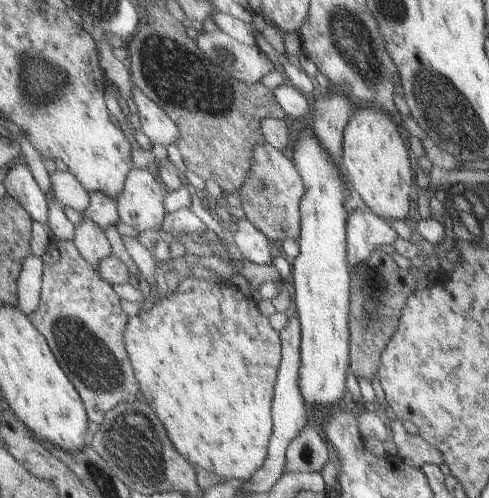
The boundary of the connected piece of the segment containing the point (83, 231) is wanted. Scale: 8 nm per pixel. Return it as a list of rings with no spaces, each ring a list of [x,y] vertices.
[[[85,217],[76,226],[74,241],[81,254],[96,270],[101,261],[113,256],[105,231],[91,217]]]

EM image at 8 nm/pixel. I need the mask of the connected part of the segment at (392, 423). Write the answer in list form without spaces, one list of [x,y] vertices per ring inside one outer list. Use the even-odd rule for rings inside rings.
[[[399,418],[387,421],[387,424],[396,454],[403,463],[415,468],[422,463],[441,464],[442,458],[436,448],[425,442],[418,433],[404,431]]]

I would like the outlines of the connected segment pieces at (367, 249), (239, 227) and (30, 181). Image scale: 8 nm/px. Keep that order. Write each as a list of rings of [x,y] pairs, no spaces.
[[[358,208],[351,213],[348,222],[348,259],[351,268],[356,269],[369,258],[373,249],[391,245],[396,238],[397,233],[385,220]]]
[[[243,218],[235,224],[233,246],[240,251],[243,258],[255,264],[271,263],[270,238],[249,219]]]
[[[23,161],[8,172],[3,187],[11,198],[23,205],[33,220],[48,224],[48,202],[41,192],[37,180],[33,178],[31,170]]]

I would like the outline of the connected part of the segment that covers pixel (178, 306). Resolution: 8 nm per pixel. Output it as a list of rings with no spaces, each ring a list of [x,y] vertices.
[[[185,275],[180,285],[174,291],[167,294],[160,301],[152,304],[149,309],[141,309],[137,314],[128,318],[128,328],[124,339],[128,349],[132,365],[136,371],[136,377],[140,383],[140,390],[145,394],[147,402],[153,406],[153,410],[161,416],[169,432],[170,439],[177,446],[177,450],[189,459],[197,468],[203,468],[215,477],[223,480],[248,480],[265,464],[268,457],[268,448],[274,433],[274,420],[271,412],[273,396],[276,396],[276,382],[279,380],[280,366],[284,358],[282,336],[270,322],[269,317],[263,316],[256,308],[255,300],[250,295],[243,294],[239,288],[230,285],[229,282],[214,284],[205,278],[194,275]]]

